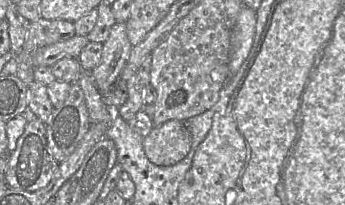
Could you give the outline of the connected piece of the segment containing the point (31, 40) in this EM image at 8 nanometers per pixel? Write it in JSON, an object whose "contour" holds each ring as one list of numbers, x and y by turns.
{"contour":[[40,17,31,22,21,52,16,55,18,71,16,76,27,86,34,82,33,57,45,46,68,40,76,35,74,23,67,20,47,20]]}

